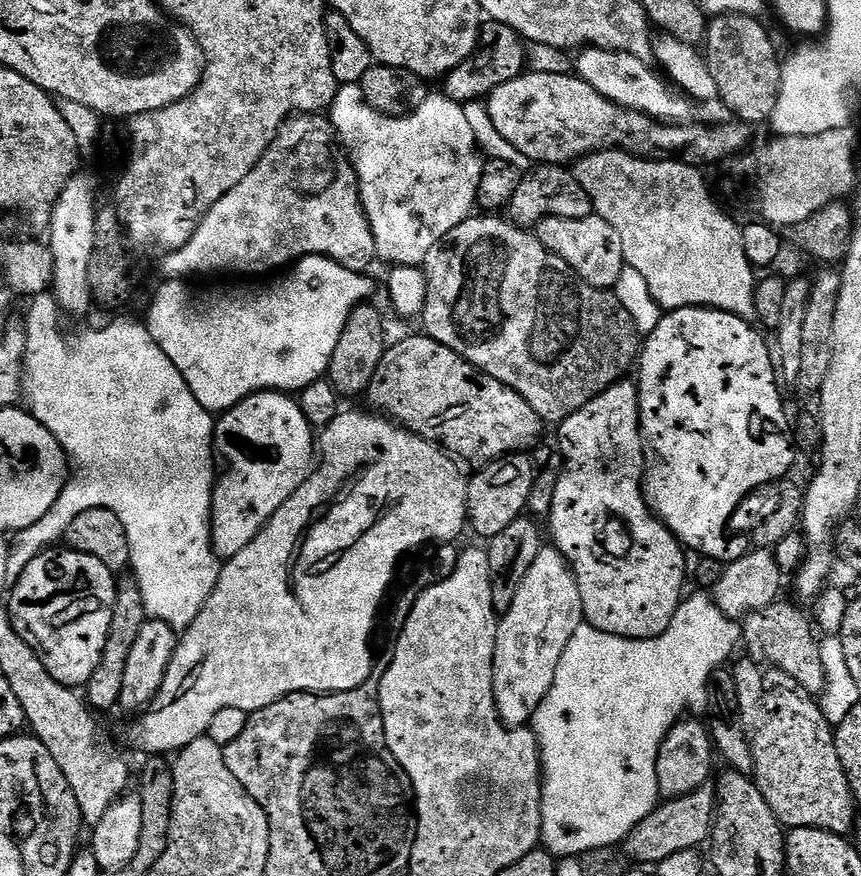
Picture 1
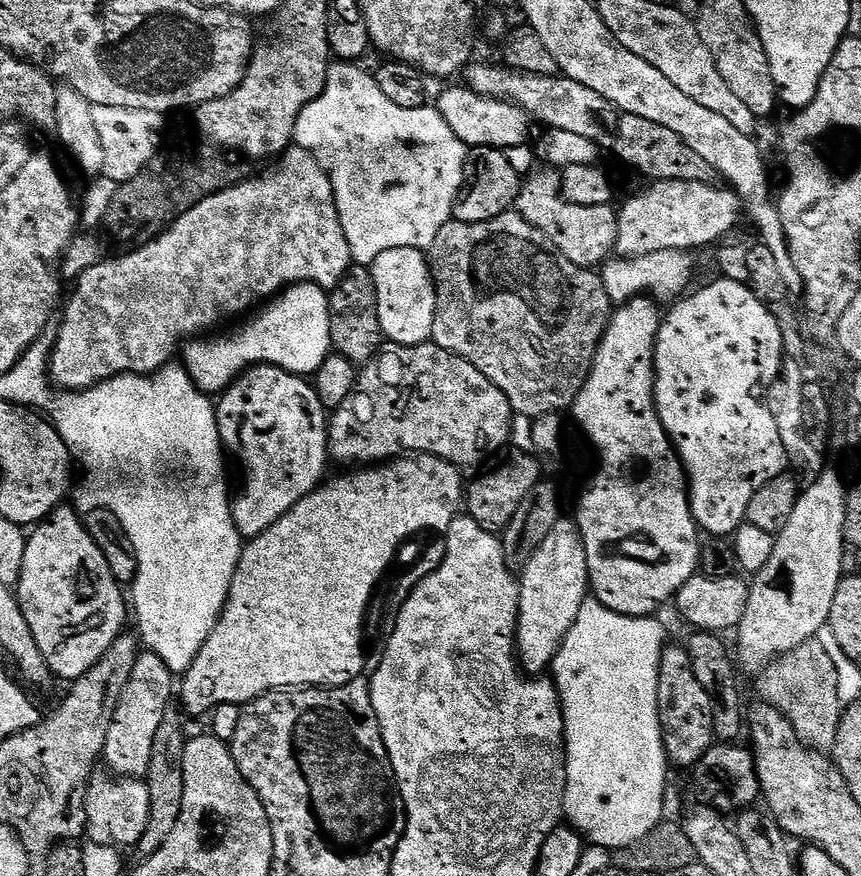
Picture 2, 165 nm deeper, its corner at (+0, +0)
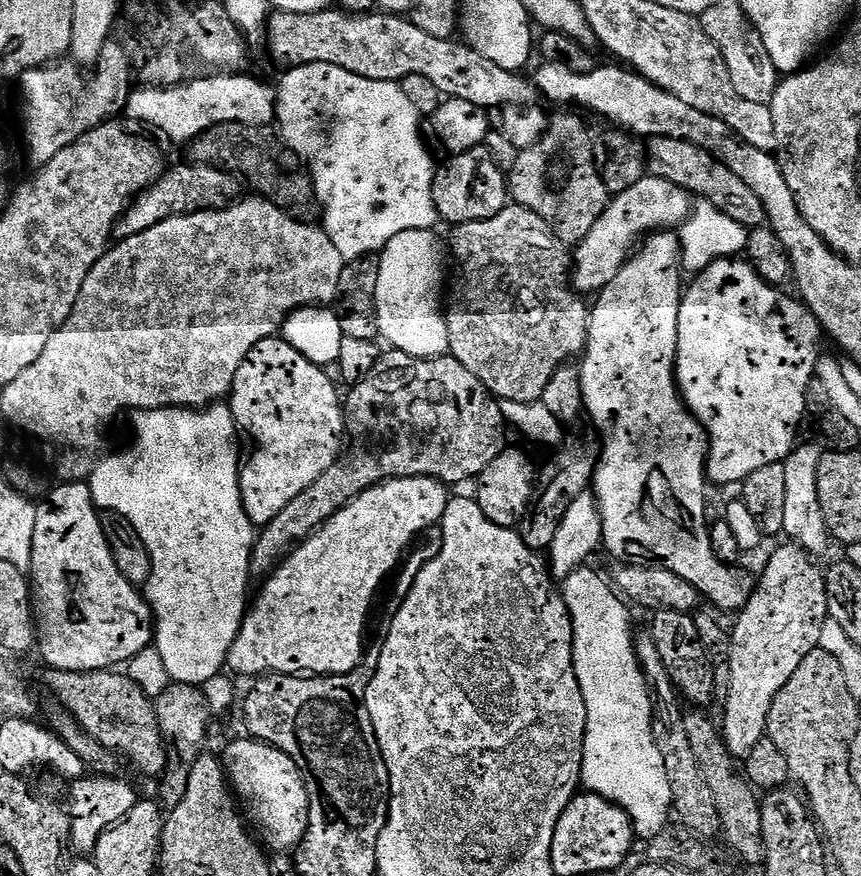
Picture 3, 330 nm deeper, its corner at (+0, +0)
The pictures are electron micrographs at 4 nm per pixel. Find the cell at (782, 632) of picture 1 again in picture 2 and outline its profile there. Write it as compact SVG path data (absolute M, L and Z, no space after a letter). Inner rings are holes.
M808 640L802 646L779 656L772 664L767 664L759 673L760 692L765 701L773 704L794 726L798 738L817 752L827 753L838 738L838 726L842 715L842 705L838 698L838 671L834 659L825 647L815 640Z

